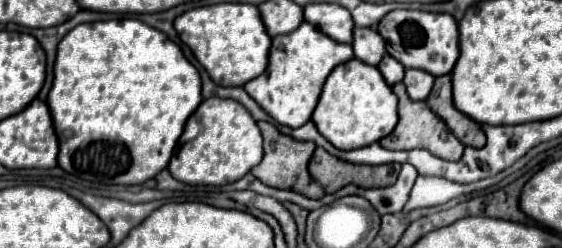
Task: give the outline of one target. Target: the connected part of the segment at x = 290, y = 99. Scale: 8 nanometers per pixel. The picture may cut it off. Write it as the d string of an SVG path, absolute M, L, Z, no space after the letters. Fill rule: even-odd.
M303 21L295 31L287 35L273 37L269 67L255 79L243 85L243 89L257 101L257 105L269 113L277 123L287 127L301 127L311 119L311 113L321 95L321 87L327 75L339 63L345 63L353 57L349 43L339 43L321 33L311 23Z

